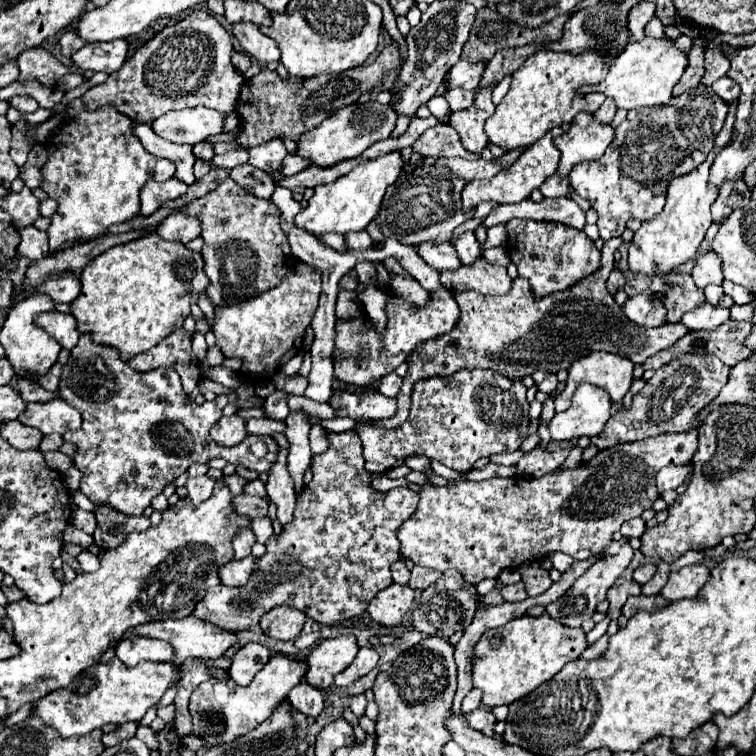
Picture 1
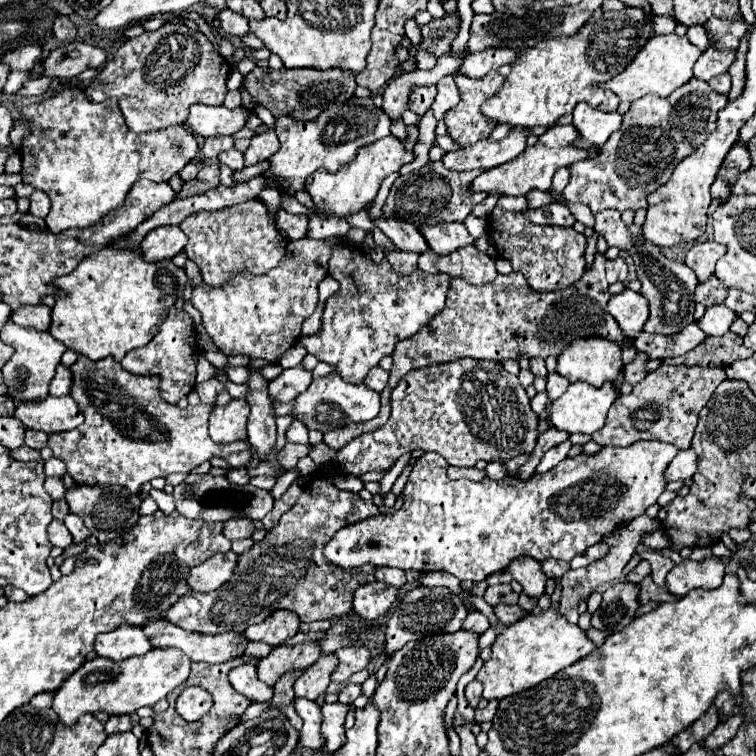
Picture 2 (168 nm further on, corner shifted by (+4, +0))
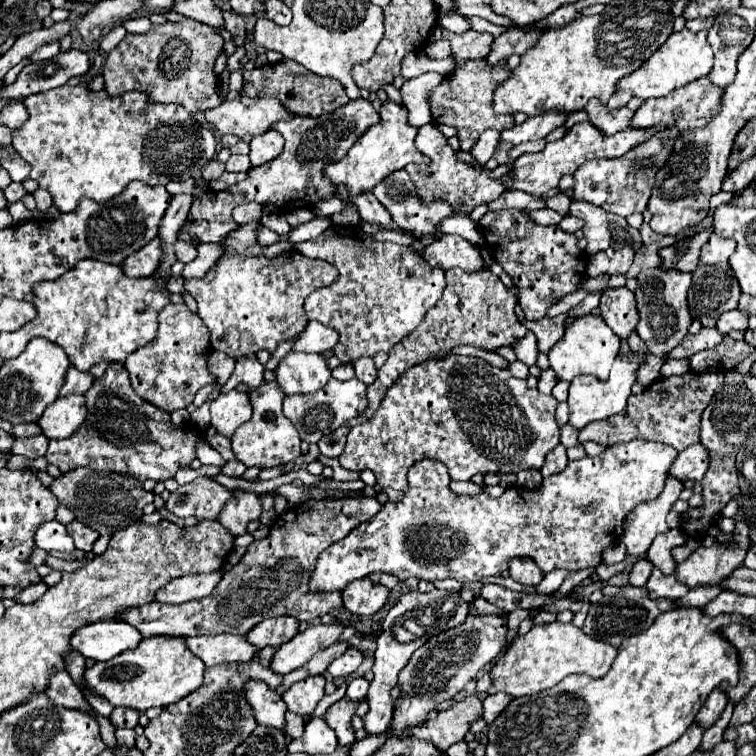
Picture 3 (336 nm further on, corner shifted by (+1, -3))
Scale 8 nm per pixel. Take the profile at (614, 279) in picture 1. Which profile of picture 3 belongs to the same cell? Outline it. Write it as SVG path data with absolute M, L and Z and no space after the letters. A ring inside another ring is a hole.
M625 245L621 249L615 251L615 255L611 257L611 265L609 265L609 275L625 275L627 269L631 267L635 257L635 247L633 245Z

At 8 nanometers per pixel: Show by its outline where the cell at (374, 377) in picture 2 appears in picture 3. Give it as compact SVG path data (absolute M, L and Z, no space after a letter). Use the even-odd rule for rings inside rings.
M359 357L353 367L355 367L357 379L363 381L365 385L369 385L371 381L377 379L377 367L375 367L375 363L373 363L371 357Z

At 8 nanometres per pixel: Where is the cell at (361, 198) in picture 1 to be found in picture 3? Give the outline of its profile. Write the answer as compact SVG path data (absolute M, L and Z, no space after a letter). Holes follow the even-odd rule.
M389 99L383 103L379 115L381 115L379 123L375 123L375 127L371 127L371 131L367 131L367 135L363 135L363 139L359 139L359 143L355 143L355 147L351 147L351 151L341 161L329 163L325 167L325 175L335 185L343 183L349 189L349 195L357 195L361 191L371 191L389 173L403 169L409 163L429 163L429 157L425 157L421 151L417 151L417 147L413 143L415 135L417 135L417 127L409 125L407 109L403 105L393 103Z

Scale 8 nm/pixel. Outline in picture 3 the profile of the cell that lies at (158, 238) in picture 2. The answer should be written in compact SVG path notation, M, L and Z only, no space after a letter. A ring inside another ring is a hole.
M153 239L151 243L147 243L147 247L143 247L141 251L137 251L135 255L129 255L121 267L123 273L127 277L151 277L157 269L157 263L161 261L161 241Z

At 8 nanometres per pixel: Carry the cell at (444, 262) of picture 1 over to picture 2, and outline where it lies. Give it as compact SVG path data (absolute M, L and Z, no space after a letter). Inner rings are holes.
M380 218L376 220L376 226L396 244L396 248L406 250L406 252L428 252L428 242L424 240L422 232L402 220L394 220L394 218Z

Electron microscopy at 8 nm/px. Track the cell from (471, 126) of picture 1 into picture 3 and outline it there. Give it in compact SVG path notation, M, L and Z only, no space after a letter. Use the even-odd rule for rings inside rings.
M487 57L483 59L469 59L463 65L455 67L451 75L447 75L435 89L429 93L429 105L433 113L433 121L441 125L451 125L459 133L459 143L463 151L471 151L471 147L477 143L479 135L485 129L511 129L515 125L513 115L497 115L491 107L491 95L497 89L499 83L503 83L511 75L507 67L507 59L503 63L497 63L495 67L487 67Z

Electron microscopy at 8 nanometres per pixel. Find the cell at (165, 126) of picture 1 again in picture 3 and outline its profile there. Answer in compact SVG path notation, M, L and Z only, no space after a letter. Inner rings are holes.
M237 97L205 111L205 119L215 127L215 131L221 135L231 133L237 137L267 133L275 123L287 121L291 117L293 113L289 113L287 107L283 107L283 103L279 103L275 97Z

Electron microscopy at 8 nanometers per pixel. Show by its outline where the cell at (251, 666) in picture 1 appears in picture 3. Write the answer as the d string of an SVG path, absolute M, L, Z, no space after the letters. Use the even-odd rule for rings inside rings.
M249 681L245 689L247 701L253 707L255 719L259 725L283 729L285 727L285 713L287 707L283 705L283 699L277 691L269 689L261 681Z

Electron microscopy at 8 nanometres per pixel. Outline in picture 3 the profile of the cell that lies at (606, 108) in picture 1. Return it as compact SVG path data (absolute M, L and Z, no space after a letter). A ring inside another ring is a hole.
M615 91L615 93L611 95L611 99L609 99L607 107L609 107L609 109L619 109L619 107L627 105L631 97L633 97L633 95L631 95L631 91Z

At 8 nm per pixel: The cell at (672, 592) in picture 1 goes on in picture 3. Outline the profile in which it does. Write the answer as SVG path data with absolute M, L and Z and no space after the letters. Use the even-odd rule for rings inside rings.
M739 519L735 521L733 539L727 545L715 543L711 547L699 547L687 561L677 565L675 573L681 583L687 587L697 585L717 585L721 579L725 579L733 569L737 569L745 553L749 549L749 529Z

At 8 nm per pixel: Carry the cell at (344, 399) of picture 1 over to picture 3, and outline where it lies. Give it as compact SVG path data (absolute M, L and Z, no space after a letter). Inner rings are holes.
M357 377L349 381L331 379L323 389L311 395L287 395L283 401L283 415L295 425L301 435L301 441L317 443L323 435L335 431L335 427L343 425L347 419L357 417L361 411L367 409L365 389L365 383L361 383Z

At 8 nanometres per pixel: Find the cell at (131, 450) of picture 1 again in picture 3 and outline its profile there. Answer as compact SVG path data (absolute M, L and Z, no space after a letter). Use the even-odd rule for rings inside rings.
M111 363L85 393L85 399L89 413L83 427L67 439L53 439L49 443L45 459L59 471L89 467L95 471L115 471L143 483L147 479L165 481L175 477L177 469L189 467L195 459L195 443L203 439L201 433L191 429L191 425L173 425L167 411L159 411L159 407L143 401L133 391L123 365Z

